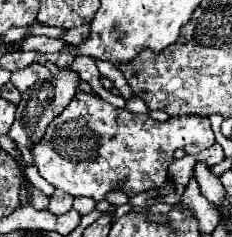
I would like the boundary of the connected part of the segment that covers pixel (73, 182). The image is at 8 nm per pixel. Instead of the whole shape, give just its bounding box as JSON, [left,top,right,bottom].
[32,93,214,201]

